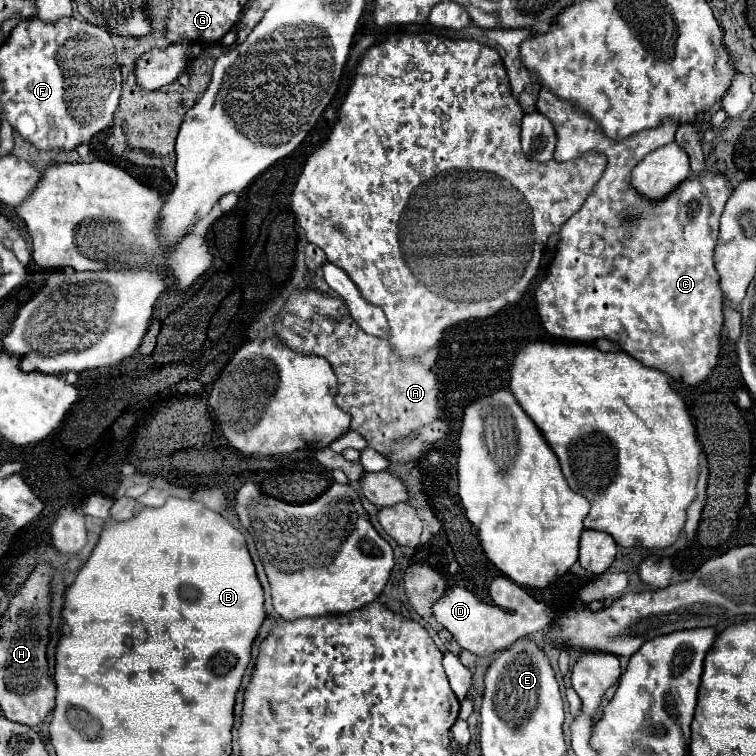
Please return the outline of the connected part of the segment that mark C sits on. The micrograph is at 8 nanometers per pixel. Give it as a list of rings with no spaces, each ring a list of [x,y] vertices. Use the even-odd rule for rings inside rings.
[[[541,90],[537,110],[545,114],[555,132],[555,160],[566,162],[585,152],[601,152],[607,156],[607,170],[593,188],[585,204],[559,230],[557,254],[543,282],[535,288],[535,300],[541,324],[555,340],[566,343],[591,344],[599,338],[613,340],[623,352],[649,368],[681,380],[685,384],[703,382],[719,356],[721,328],[723,328],[723,300],[713,264],[713,252],[719,232],[719,216],[731,194],[731,184],[723,174],[705,172],[699,178],[685,180],[675,192],[661,202],[647,202],[629,184],[631,170],[657,146],[669,144],[675,138],[677,124],[665,122],[655,130],[635,134],[627,140],[607,140],[599,126],[569,102],[559,100],[553,92]]]

